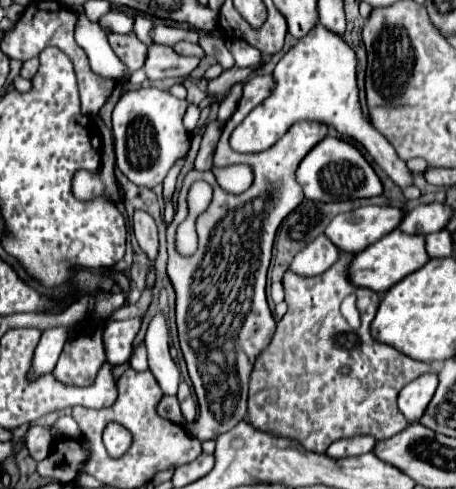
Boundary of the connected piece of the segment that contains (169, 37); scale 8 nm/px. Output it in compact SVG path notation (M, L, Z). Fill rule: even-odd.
M163 23L154 24L152 39L156 44L167 45L170 47L173 47L173 45L182 40L199 44L199 36L197 33L175 27L169 27Z

